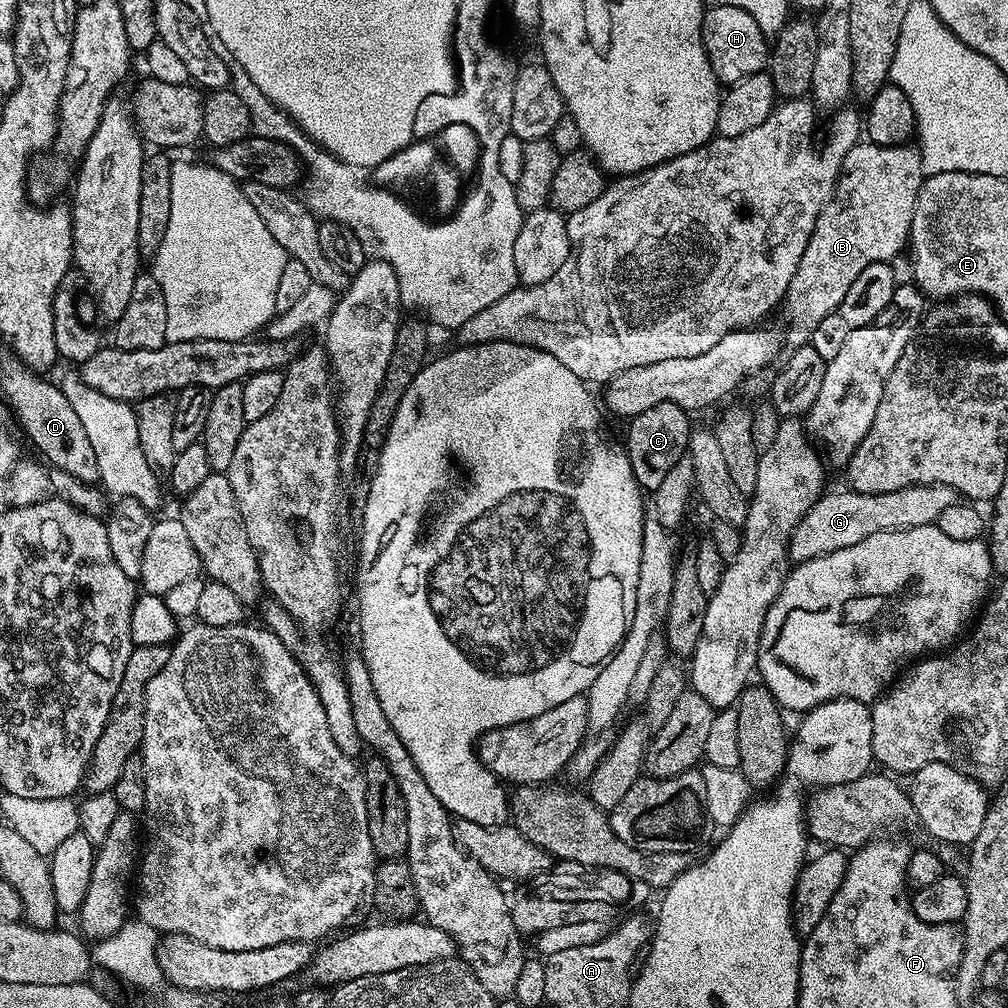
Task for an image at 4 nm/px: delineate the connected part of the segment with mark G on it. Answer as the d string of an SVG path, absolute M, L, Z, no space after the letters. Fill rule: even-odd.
M916 484L913 488L903 488L886 494L843 491L829 491L821 496L816 505L804 515L802 522L798 522L791 540L788 541L789 561L818 558L822 554L854 546L854 542L862 542L862 538L870 538L870 534L890 532L894 528L935 524L938 514L942 514L946 506L955 504L958 500L955 488L947 488L941 484Z

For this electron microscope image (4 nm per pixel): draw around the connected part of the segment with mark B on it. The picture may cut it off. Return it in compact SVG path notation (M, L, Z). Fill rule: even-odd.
M861 142L852 147L846 154L846 158L840 167L840 177L836 180L836 189L832 191L832 196L828 199L828 205L822 210L822 214L818 214L818 222L814 226L814 234L810 234L810 242L802 254L802 262L798 262L798 270L794 270L794 278L790 278L790 286L786 290L782 301L784 320L788 323L788 332L786 328L786 344L789 349L800 348L811 341L814 330L818 330L818 322L822 322L822 318L826 318L826 314L830 314L840 305L842 298L846 298L846 290L850 290L850 285L854 282L854 278L858 278L858 274L862 274L862 270L866 270L866 266L870 266L874 262L895 261L895 256L903 248L905 251L906 245L909 243L912 235L914 202L918 198L918 190L924 185L924 177L924 159L920 157L919 151L915 147L908 144L882 146L881 144L873 144L871 142Z

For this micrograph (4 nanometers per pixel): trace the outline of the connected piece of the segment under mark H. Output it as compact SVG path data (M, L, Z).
M713 3L705 11L702 22L702 42L706 54L710 58L710 66L714 70L721 85L731 86L742 82L742 78L750 78L750 74L758 74L768 67L770 55L770 40L764 35L762 26L750 18L746 10L738 6L722 6Z

